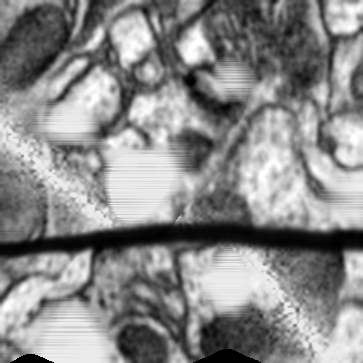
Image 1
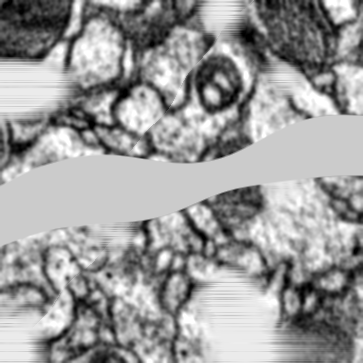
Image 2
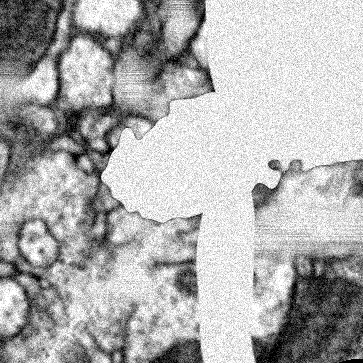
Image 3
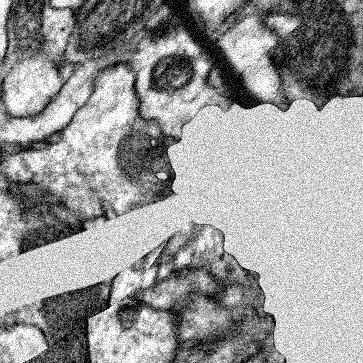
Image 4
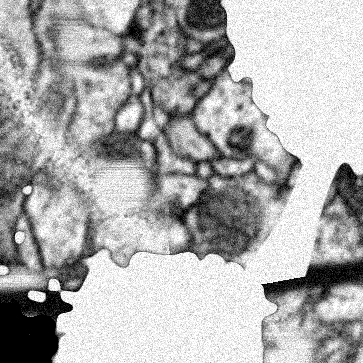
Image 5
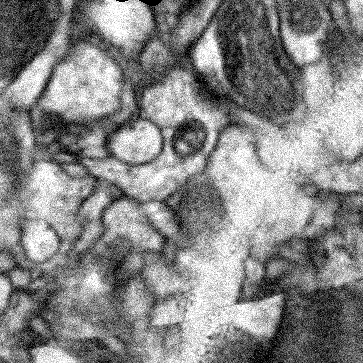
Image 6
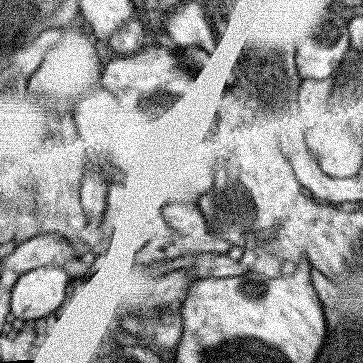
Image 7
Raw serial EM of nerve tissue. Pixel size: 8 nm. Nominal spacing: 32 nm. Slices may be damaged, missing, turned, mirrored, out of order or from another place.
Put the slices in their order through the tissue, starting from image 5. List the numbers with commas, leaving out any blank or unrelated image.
5, 1, 7, 4, 6, 2, 3

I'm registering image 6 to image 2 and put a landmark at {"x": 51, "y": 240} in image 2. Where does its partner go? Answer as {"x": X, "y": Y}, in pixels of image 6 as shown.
{"x": 29, "y": 212}

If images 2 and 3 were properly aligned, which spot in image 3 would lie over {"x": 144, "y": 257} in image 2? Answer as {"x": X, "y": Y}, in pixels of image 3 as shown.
{"x": 101, "y": 251}

